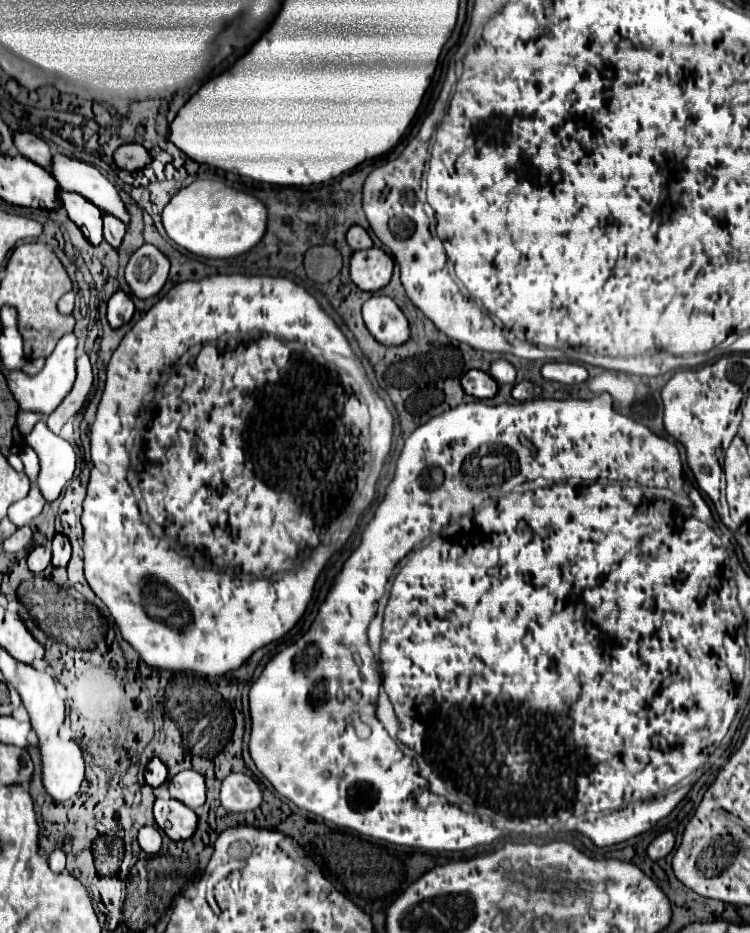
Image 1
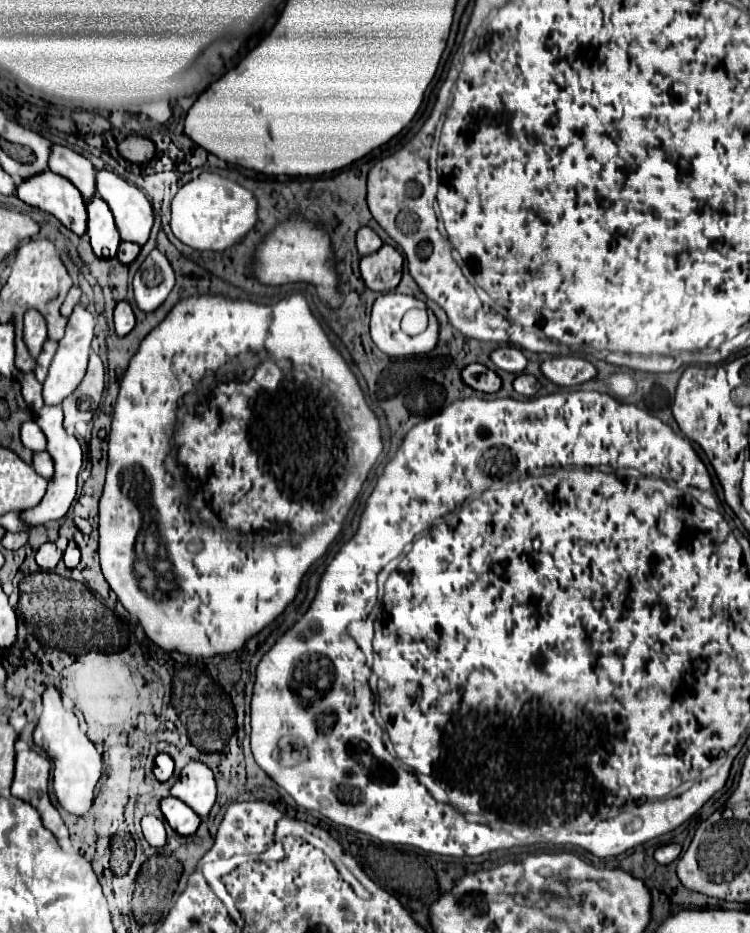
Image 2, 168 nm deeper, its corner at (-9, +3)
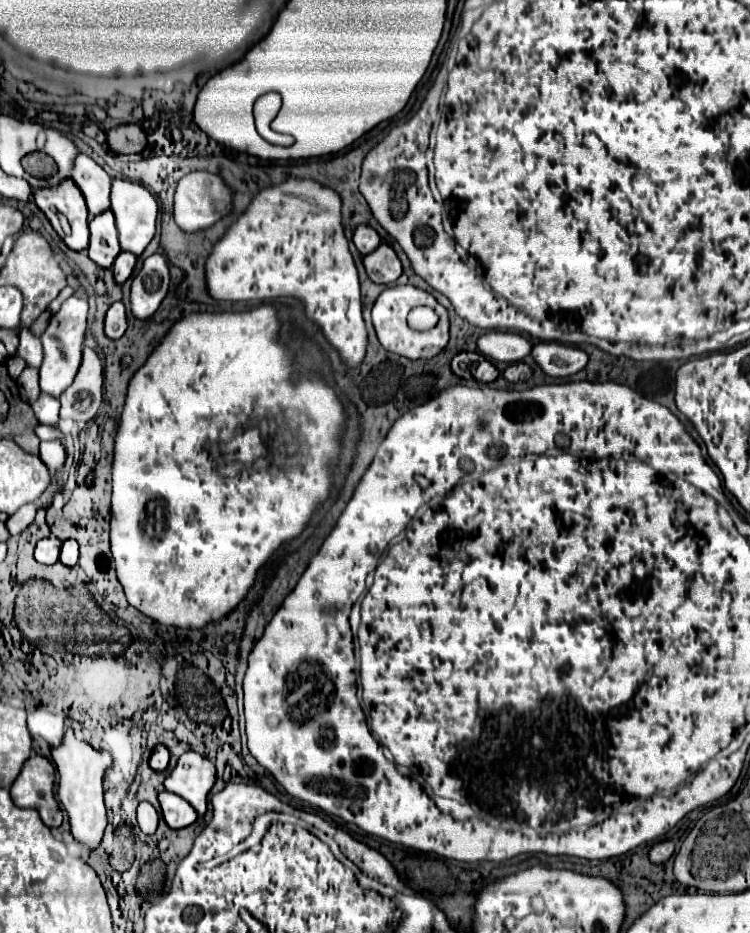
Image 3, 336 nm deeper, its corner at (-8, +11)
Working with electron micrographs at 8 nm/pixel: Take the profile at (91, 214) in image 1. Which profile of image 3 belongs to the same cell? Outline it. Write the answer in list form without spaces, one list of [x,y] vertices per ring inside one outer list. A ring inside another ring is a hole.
[[[108,209],[90,221],[90,245],[88,245],[90,259],[96,261],[100,267],[110,269],[116,255],[120,253],[118,231],[114,223],[114,213]]]

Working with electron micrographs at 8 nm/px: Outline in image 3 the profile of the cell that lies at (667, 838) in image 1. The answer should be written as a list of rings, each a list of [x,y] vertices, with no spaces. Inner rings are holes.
[[[660,841],[650,849],[650,861],[652,863],[664,863],[672,857],[674,853],[674,843],[672,841]]]

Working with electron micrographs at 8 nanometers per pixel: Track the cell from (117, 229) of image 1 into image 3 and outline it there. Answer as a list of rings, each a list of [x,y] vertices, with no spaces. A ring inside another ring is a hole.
[[[122,251],[122,253],[116,257],[114,265],[112,265],[114,279],[116,279],[118,283],[124,283],[124,281],[130,277],[134,265],[136,265],[136,255],[132,255],[132,253],[128,253],[128,251]]]

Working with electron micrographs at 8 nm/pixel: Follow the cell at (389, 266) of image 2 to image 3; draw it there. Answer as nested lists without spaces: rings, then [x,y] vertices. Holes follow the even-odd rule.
[[[382,243],[378,249],[368,253],[364,257],[364,263],[366,263],[366,273],[374,283],[390,285],[402,275],[402,263],[396,251],[388,243]]]

